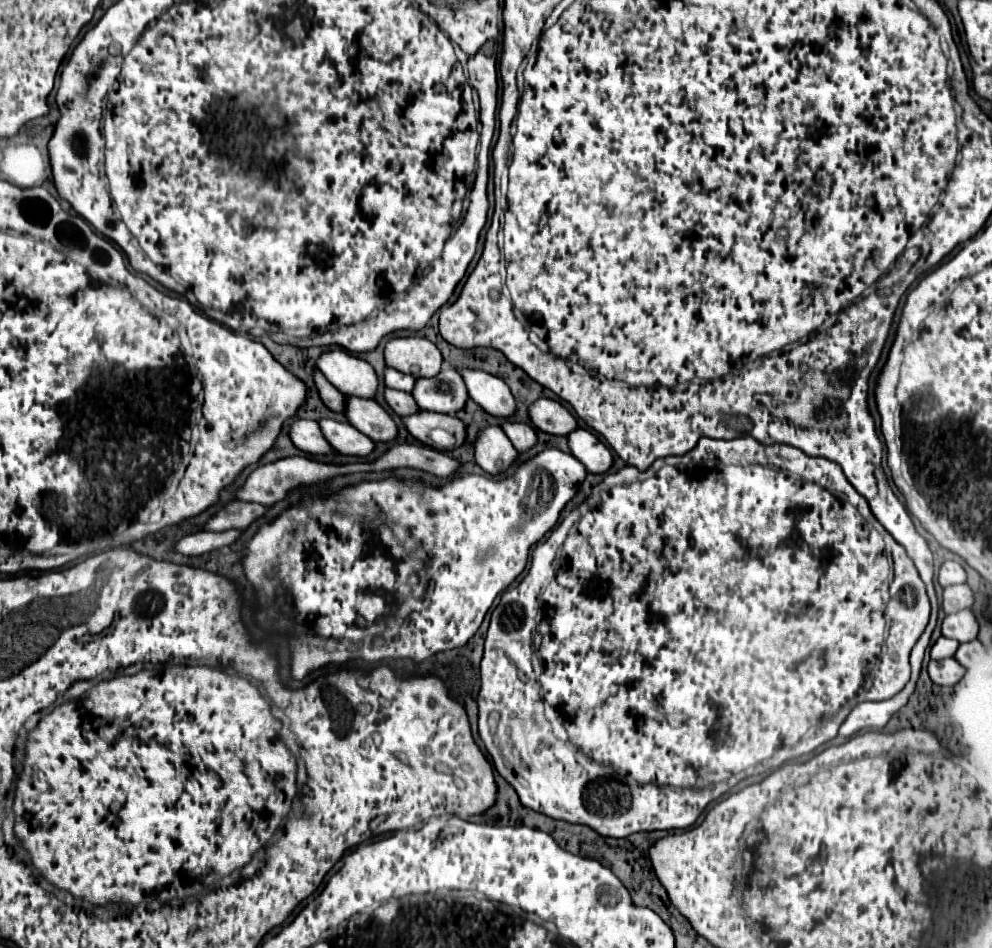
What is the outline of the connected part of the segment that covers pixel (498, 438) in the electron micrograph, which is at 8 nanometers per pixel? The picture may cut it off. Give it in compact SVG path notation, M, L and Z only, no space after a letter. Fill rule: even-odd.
M486 426L478 432L478 438L474 442L474 454L476 464L482 470L498 474L514 462L518 452L500 426Z

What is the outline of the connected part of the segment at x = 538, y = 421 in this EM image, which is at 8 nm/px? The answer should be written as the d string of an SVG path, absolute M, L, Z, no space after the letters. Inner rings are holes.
M538 398L532 402L532 406L528 406L528 416L538 430L548 434L568 436L576 430L576 418L562 404L548 398Z

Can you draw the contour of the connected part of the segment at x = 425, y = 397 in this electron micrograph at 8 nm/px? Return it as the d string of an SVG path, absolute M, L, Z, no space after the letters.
M442 368L434 378L418 378L412 396L420 410L456 414L468 400L468 390L454 368Z

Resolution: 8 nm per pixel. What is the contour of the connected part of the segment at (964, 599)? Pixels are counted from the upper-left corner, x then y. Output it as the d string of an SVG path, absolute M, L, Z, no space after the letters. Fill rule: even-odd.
M954 584L944 588L944 596L942 596L942 608L946 614L970 608L974 602L972 598L972 590L968 584Z

